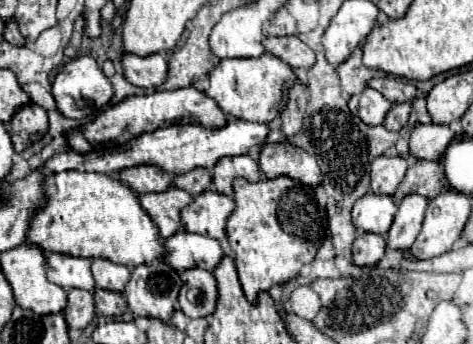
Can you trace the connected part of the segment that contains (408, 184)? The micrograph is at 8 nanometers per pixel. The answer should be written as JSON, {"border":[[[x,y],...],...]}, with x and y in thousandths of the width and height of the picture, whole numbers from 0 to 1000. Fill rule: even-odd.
{"border":[[[886,462],[873,485],[865,485],[852,532],[835,561],[835,584],[844,590],[852,567],[865,567],[869,555],[886,555],[890,567],[903,567],[903,578],[915,578],[937,555],[937,544],[941,544],[941,526],[937,526],[932,474]]]}

